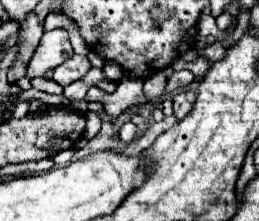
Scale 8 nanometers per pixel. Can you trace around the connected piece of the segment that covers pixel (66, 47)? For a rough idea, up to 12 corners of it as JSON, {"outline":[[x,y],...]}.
{"outline":[[64,28],[44,32],[28,78],[44,76],[74,52]]}

